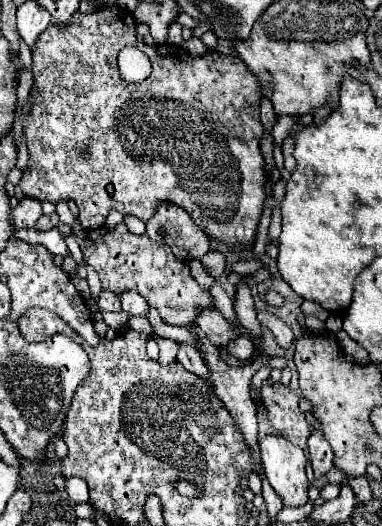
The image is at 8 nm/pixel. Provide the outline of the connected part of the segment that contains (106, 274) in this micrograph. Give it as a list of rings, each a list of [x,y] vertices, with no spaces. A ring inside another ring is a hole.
[[[122,222],[112,232],[104,234],[102,240],[86,244],[86,248],[84,248],[84,260],[100,274],[104,290],[112,290],[116,294],[120,294],[122,290],[138,290],[148,300],[148,304],[154,306],[160,312],[160,316],[162,316],[162,320],[166,324],[184,326],[186,328],[186,326],[196,324],[196,320],[198,320],[198,316],[200,316],[202,310],[214,308],[214,298],[210,296],[210,292],[206,292],[206,290],[202,290],[198,286],[198,282],[194,280],[194,276],[190,274],[188,264],[184,264],[180,258],[176,258],[172,254],[172,250],[168,250],[168,246],[152,242],[148,238],[148,234],[144,234],[144,236],[130,234],[128,228]]]

